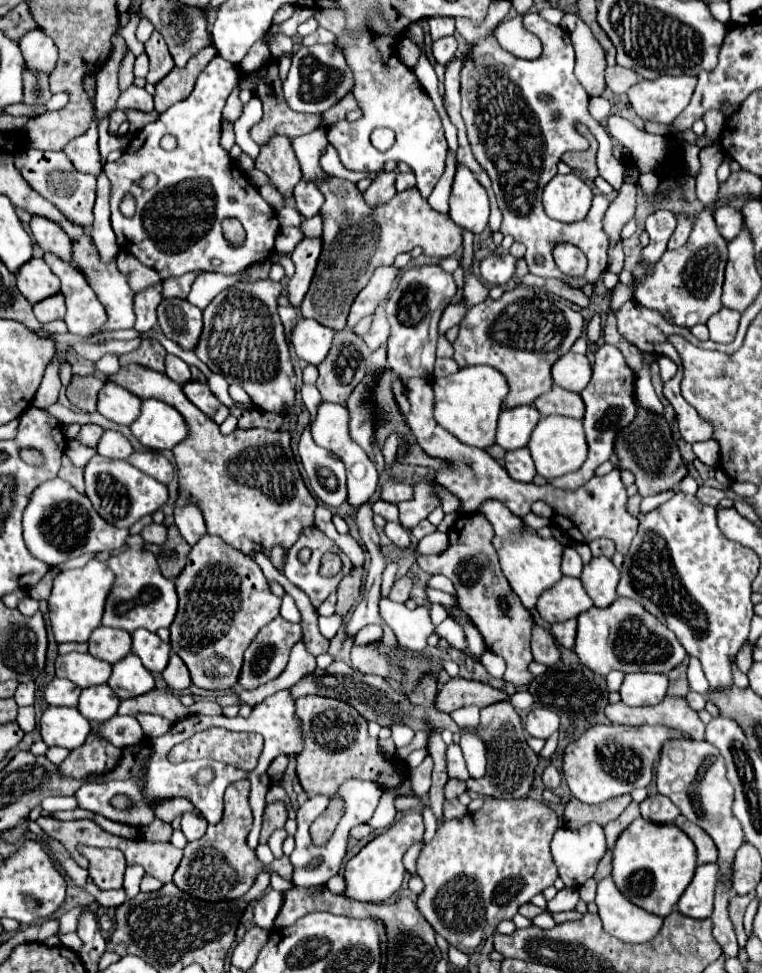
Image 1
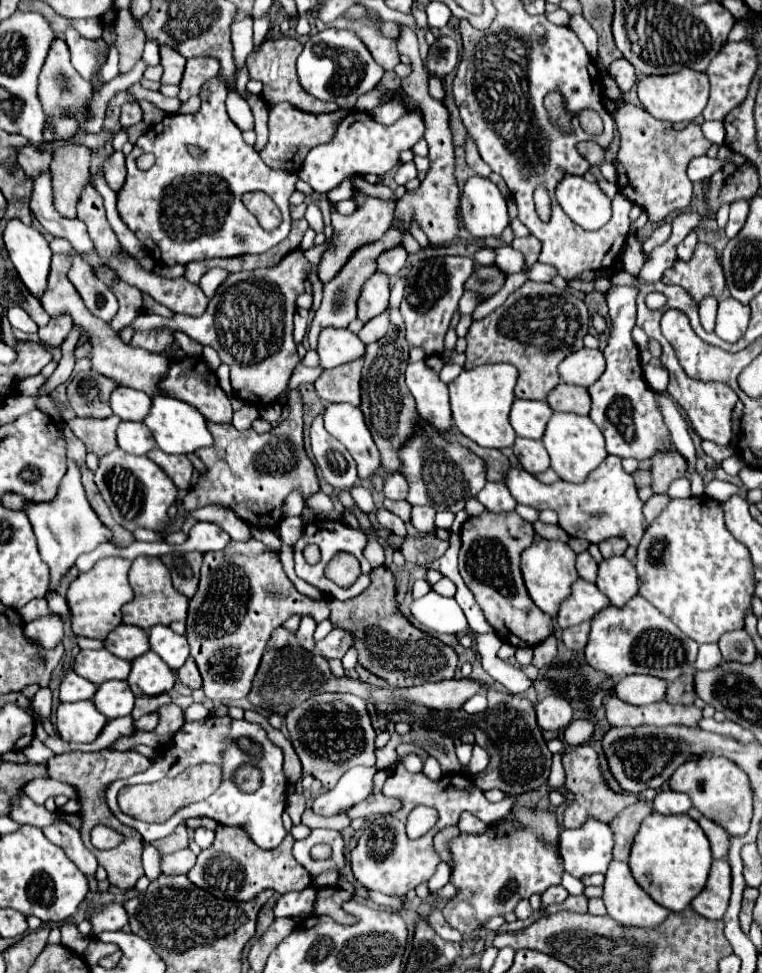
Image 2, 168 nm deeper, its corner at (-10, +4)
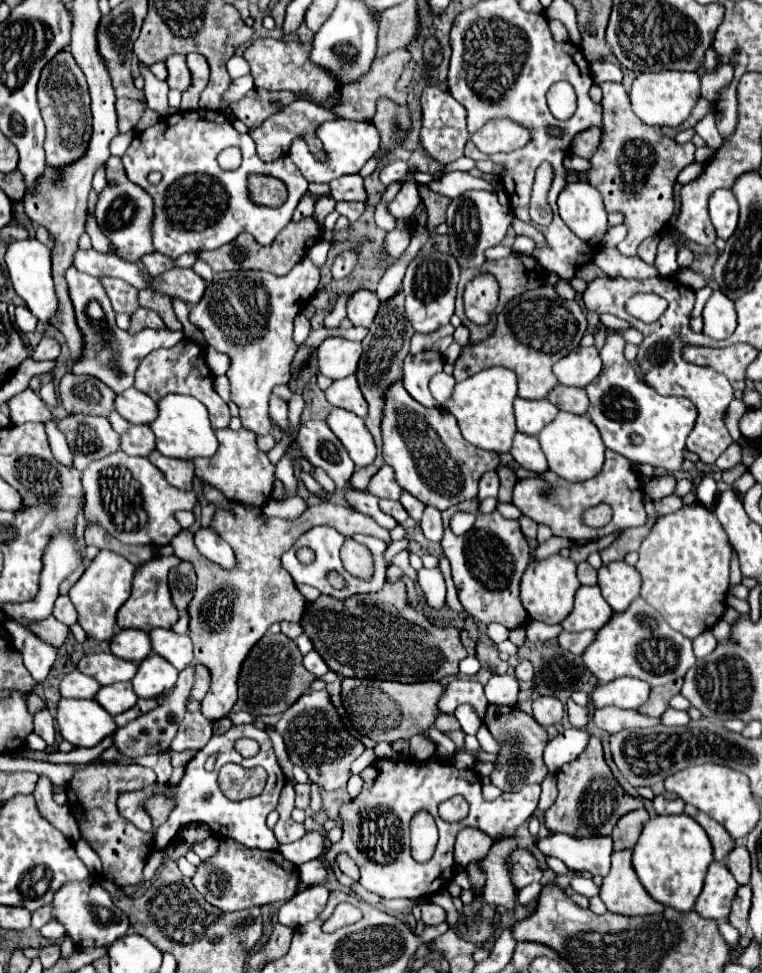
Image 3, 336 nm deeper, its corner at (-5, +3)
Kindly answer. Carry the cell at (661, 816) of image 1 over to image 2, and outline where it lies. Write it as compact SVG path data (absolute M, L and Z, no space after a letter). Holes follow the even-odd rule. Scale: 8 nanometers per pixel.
M661 790L653 800L653 810L659 814L687 814L689 808L691 800L673 790Z

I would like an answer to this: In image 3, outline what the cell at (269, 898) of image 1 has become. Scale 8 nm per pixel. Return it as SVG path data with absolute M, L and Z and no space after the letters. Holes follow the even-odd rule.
M322 885L310 887L306 891L294 895L290 901L286 901L280 907L278 921L282 925L292 927L292 929L302 927L302 925L314 921L322 913L322 909L326 907L326 901L328 901L328 889L326 887L322 887Z

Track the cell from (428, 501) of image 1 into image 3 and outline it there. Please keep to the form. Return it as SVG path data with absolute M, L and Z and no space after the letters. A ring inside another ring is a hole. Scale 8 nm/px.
M402 379L394 381L384 393L382 411L382 437L384 437L384 461L394 467L398 485L420 499L424 505L432 505L440 511L458 505L464 499L472 499L478 493L478 481L486 471L500 465L500 457L492 451L478 449L462 439L454 415L442 407L424 407L410 397Z

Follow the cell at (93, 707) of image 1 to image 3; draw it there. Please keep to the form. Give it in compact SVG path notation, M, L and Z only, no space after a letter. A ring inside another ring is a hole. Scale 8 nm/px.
M114 683L114 685L106 685L98 691L96 701L110 713L110 715L118 715L124 713L128 709L132 709L138 701L132 683Z

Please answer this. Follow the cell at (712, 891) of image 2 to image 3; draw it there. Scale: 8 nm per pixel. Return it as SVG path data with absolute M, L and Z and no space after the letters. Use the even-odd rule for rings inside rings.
M714 861L708 869L704 889L700 897L696 899L696 913L708 919L728 919L730 915L730 905L736 895L736 889L740 885L732 879L728 867L720 861Z

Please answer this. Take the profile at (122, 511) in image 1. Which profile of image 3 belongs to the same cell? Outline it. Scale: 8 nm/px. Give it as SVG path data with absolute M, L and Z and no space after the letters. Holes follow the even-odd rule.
M124 451L94 461L84 471L82 485L86 491L86 525L98 525L126 545L168 545L182 529L174 513L192 511L198 505L196 491L172 487L146 457L130 457Z

